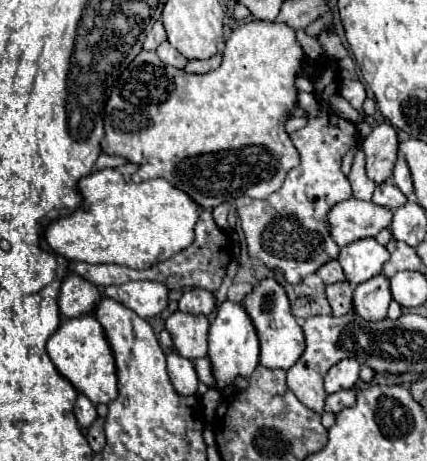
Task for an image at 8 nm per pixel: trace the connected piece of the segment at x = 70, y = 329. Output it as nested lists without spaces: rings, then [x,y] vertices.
[[[93,314],[67,318],[47,342],[47,352],[55,368],[93,404],[109,404],[117,398],[117,368],[103,326]]]

